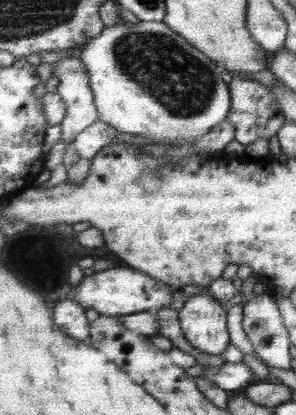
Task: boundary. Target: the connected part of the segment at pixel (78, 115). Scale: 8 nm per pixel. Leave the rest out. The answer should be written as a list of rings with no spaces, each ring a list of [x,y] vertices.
[[[64,58],[55,65],[53,76],[59,80],[57,93],[66,105],[61,140],[66,144],[74,143],[78,135],[97,120],[94,95],[88,85],[88,69],[80,58]]]

